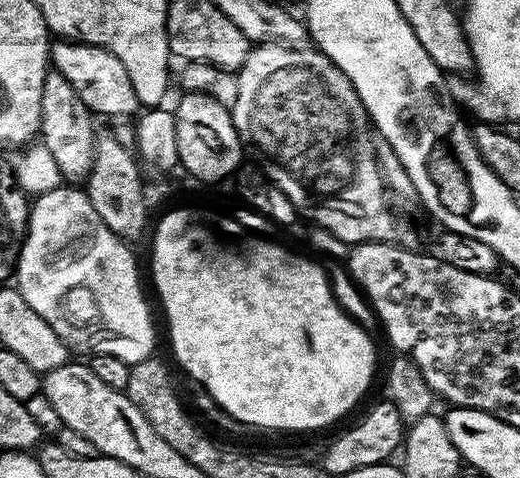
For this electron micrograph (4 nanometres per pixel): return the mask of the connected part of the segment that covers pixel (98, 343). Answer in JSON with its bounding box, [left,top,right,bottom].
[16,187,155,366]

